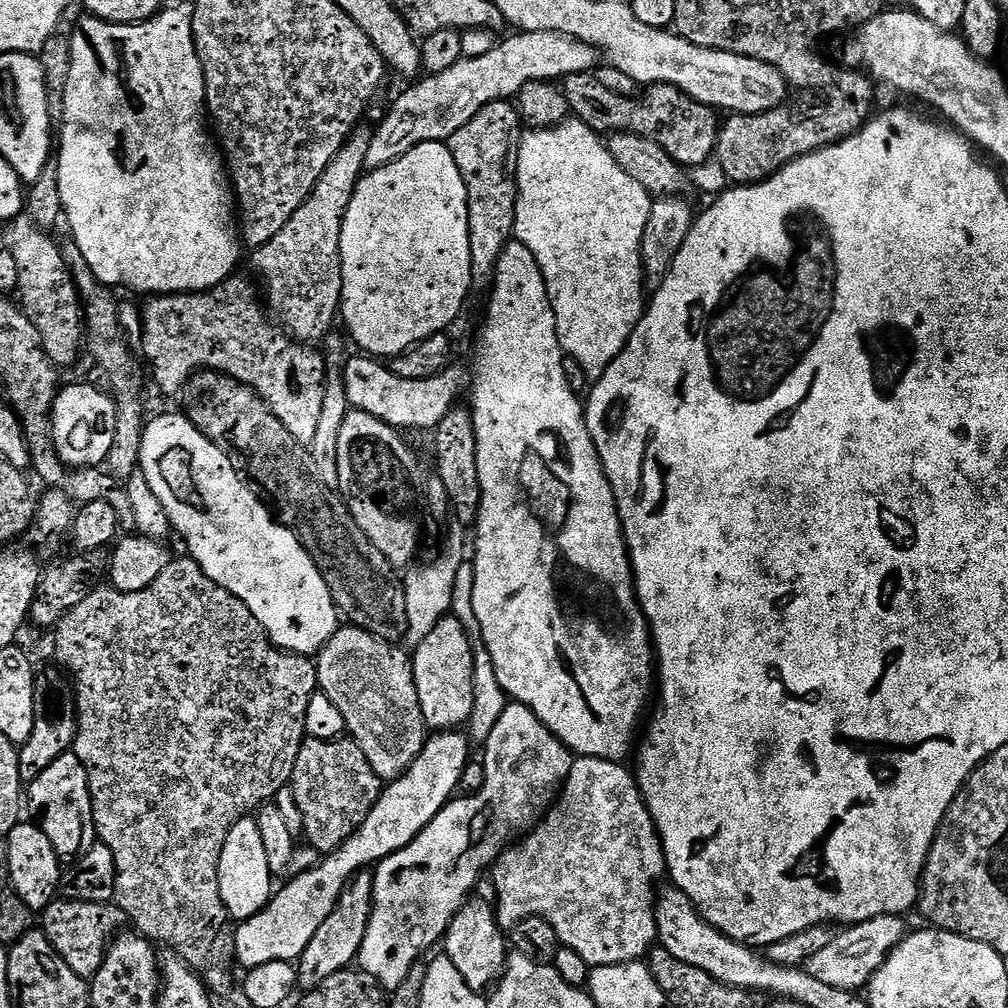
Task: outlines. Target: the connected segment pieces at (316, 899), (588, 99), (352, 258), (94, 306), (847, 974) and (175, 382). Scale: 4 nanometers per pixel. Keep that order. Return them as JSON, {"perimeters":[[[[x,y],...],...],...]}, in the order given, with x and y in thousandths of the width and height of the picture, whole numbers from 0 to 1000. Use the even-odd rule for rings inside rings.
{"perimeters":[[[[445,724],[426,729],[415,752],[395,774],[380,783],[374,798],[358,819],[336,842],[322,848],[317,861],[298,865],[283,881],[275,880],[265,899],[237,918],[232,925],[232,948],[242,962],[264,954],[298,951],[319,915],[333,901],[344,874],[353,865],[370,859],[402,841],[453,789],[458,764],[466,757],[466,734],[459,725]]],[[[579,71],[569,72],[561,78],[558,90],[564,112],[593,133],[628,131],[637,137],[645,137],[653,141],[661,153],[680,165],[707,158],[712,130],[711,108],[685,97],[669,85],[648,83],[640,90],[643,91],[640,95],[618,95],[609,89],[601,89],[601,85],[597,85],[587,71]]],[[[423,141],[407,149],[390,163],[368,168],[358,175],[351,188],[351,196],[347,196],[347,204],[343,208],[343,216],[339,220],[339,240],[337,241],[339,256],[339,296],[337,297],[337,313],[339,321],[345,324],[344,332],[354,341],[358,350],[370,355],[388,355],[398,353],[405,345],[417,341],[431,331],[447,326],[447,321],[456,313],[460,301],[464,298],[464,290],[468,285],[468,261],[466,260],[466,228],[464,227],[464,189],[462,181],[458,181],[458,173],[454,169],[454,161],[450,161],[448,151],[440,141]]],[[[67,240],[67,243],[64,241],[62,249],[67,266],[71,270],[75,286],[79,290],[85,322],[86,348],[87,345],[91,348],[92,355],[99,360],[100,367],[107,372],[107,377],[111,380],[109,389],[115,398],[115,430],[113,431],[113,442],[109,442],[109,450],[105,457],[105,468],[112,476],[125,478],[139,462],[139,443],[145,420],[143,397],[139,392],[143,389],[145,373],[141,368],[140,358],[138,361],[134,351],[131,350],[132,342],[119,322],[119,302],[117,297],[115,298],[116,291],[107,283],[99,282],[97,276],[93,276],[89,264],[85,264],[85,256],[81,256],[74,240]]],[[[896,908],[872,909],[854,917],[846,917],[830,924],[827,935],[808,946],[800,957],[804,970],[812,970],[818,978],[831,978],[831,982],[852,985],[860,981],[870,962],[879,954],[884,944],[895,936],[899,928]]],[[[231,272],[231,273],[227,274],[225,278],[222,278],[216,284],[212,284],[210,286],[209,290],[174,290],[173,292],[169,292],[168,294],[153,294],[153,295],[150,295],[150,297],[148,297],[146,299],[148,301],[147,303],[145,303],[145,304],[142,303],[141,316],[142,316],[142,319],[143,319],[143,331],[142,331],[142,334],[141,334],[141,342],[143,341],[143,351],[147,355],[147,361],[146,361],[146,357],[145,357],[145,365],[146,365],[146,368],[149,370],[150,380],[151,380],[151,377],[152,377],[152,379],[155,380],[156,383],[159,384],[160,387],[163,388],[165,392],[171,393],[171,392],[174,391],[174,389],[175,389],[175,392],[176,392],[176,390],[178,390],[180,388],[180,386],[182,386],[183,382],[186,381],[187,378],[189,377],[190,374],[193,373],[194,370],[199,368],[199,367],[209,367],[209,368],[212,368],[212,369],[220,369],[220,370],[222,370],[222,372],[230,373],[236,379],[240,379],[244,383],[248,383],[268,403],[268,407],[271,409],[272,412],[274,412],[274,414],[276,415],[276,419],[280,419],[280,423],[284,423],[284,427],[288,427],[288,431],[292,431],[292,435],[296,438],[297,440],[300,440],[300,441],[303,441],[303,442],[309,441],[310,436],[312,435],[312,430],[313,428],[315,428],[315,418],[317,417],[317,414],[319,412],[319,395],[321,394],[321,383],[322,383],[322,380],[323,380],[323,353],[322,353],[322,350],[320,348],[318,348],[318,346],[317,346],[317,349],[316,349],[315,346],[313,346],[313,345],[316,345],[316,344],[307,343],[305,340],[302,340],[302,339],[299,339],[299,338],[296,338],[296,337],[291,337],[289,332],[287,332],[287,330],[285,328],[277,329],[277,327],[274,326],[273,323],[270,322],[268,318],[266,318],[266,313],[265,313],[264,311],[262,311],[262,306],[261,306],[260,303],[258,303],[257,296],[254,295],[254,286],[253,286],[253,284],[250,283],[249,280],[246,279],[244,275],[238,274],[238,273],[239,272]]]]}

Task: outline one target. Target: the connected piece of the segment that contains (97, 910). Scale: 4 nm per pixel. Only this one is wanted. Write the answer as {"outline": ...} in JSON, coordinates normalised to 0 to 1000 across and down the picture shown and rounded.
{"outline":[[[57,891],[39,906],[38,917],[44,930],[50,935],[50,938],[54,938],[54,942],[62,950],[62,954],[65,954],[65,958],[69,958],[73,966],[77,966],[87,974],[93,966],[97,966],[107,945],[108,937],[124,920],[122,917],[125,917],[125,910],[114,895],[98,897]]]}

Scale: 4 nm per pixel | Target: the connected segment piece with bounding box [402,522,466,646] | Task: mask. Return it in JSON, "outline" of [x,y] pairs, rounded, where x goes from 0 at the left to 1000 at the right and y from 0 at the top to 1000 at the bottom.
{"outline":[[[448,518],[448,521],[444,524],[444,533],[440,536],[440,545],[426,560],[414,559],[400,568],[401,588],[403,589],[403,613],[405,614],[403,635],[404,638],[407,637],[406,640],[417,639],[419,633],[423,633],[423,629],[427,629],[427,625],[431,625],[431,621],[435,619],[438,613],[447,608],[450,573],[454,569],[456,563],[462,559],[460,528],[462,528],[461,521]]]}

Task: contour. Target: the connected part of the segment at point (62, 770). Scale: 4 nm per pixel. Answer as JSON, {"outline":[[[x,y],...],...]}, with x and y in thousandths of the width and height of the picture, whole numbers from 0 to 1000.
{"outline":[[[68,744],[59,750],[36,775],[26,782],[26,802],[33,806],[35,816],[40,818],[42,827],[50,831],[50,839],[60,848],[64,858],[70,859],[80,853],[97,835],[95,816],[91,807],[89,776],[81,756],[74,745]]]}

